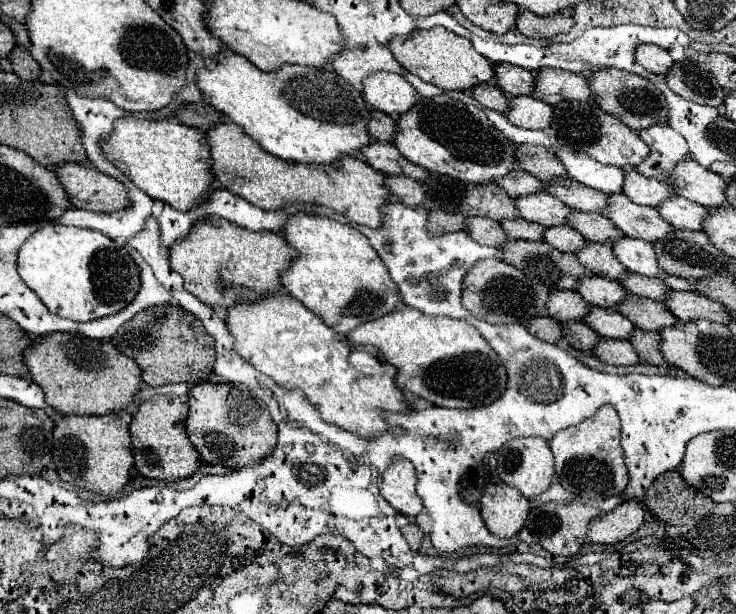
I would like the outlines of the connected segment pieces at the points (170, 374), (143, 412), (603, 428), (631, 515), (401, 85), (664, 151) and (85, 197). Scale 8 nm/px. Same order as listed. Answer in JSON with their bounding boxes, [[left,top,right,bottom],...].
[[111,305,215,387],[129,395,199,481],[549,405,629,497],[589,499,645,545],[363,71,415,115],[635,123,689,181],[55,163,127,213]]

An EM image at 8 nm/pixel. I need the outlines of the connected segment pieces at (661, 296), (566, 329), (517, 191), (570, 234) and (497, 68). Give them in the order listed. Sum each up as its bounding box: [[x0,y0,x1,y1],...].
[[621,273,671,301],[563,321,599,351],[495,169,543,197],[543,225,585,253],[493,63,535,95]]

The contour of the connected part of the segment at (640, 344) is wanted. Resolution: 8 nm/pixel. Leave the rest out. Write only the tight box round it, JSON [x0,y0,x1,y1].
[629,329,669,367]

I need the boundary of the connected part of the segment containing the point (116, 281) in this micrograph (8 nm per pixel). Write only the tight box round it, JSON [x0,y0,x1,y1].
[17,223,139,321]

